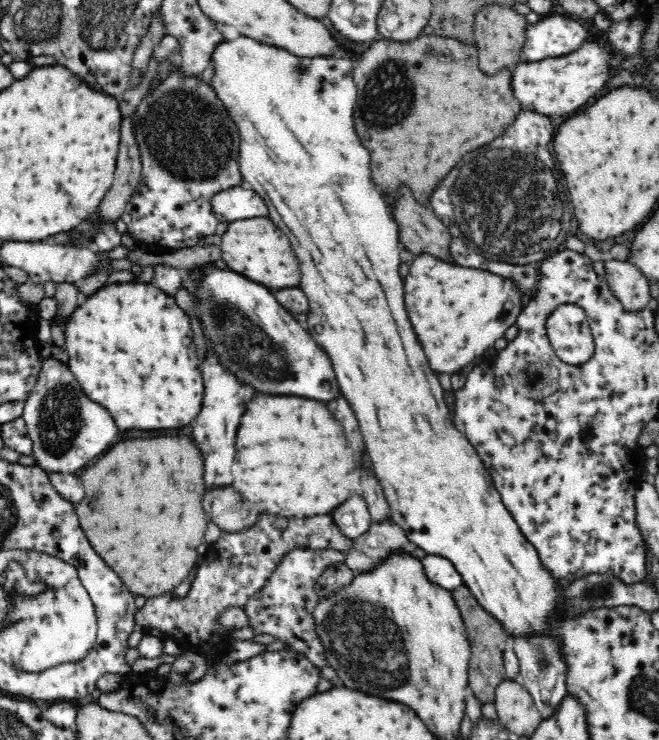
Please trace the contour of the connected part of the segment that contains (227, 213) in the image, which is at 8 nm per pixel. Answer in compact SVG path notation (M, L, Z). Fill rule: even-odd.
M247 185L230 186L210 198L214 217L218 222L231 223L237 220L268 216L262 197Z

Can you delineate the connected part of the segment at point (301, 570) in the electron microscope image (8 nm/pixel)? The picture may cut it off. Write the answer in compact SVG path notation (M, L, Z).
M292 548L278 558L278 564L266 584L242 606L248 618L247 626L252 628L254 635L270 634L274 640L283 642L284 648L304 655L312 665L319 669L325 667L326 655L312 623L312 610L319 600L314 584L328 566L343 562L345 556L343 551L333 548Z

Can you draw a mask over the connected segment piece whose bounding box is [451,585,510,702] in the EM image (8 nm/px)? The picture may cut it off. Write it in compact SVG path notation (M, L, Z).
M466 585L458 586L451 590L451 593L465 622L467 637L470 641L470 658L467 670L469 692L478 697L480 702L493 702L496 686L507 679L506 672L504 672L503 652L510 645L510 634L495 616L483 609Z

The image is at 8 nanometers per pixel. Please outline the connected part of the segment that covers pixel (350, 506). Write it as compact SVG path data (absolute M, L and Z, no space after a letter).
M352 496L331 512L332 521L346 540L354 540L368 530L371 522L368 505L362 496Z

